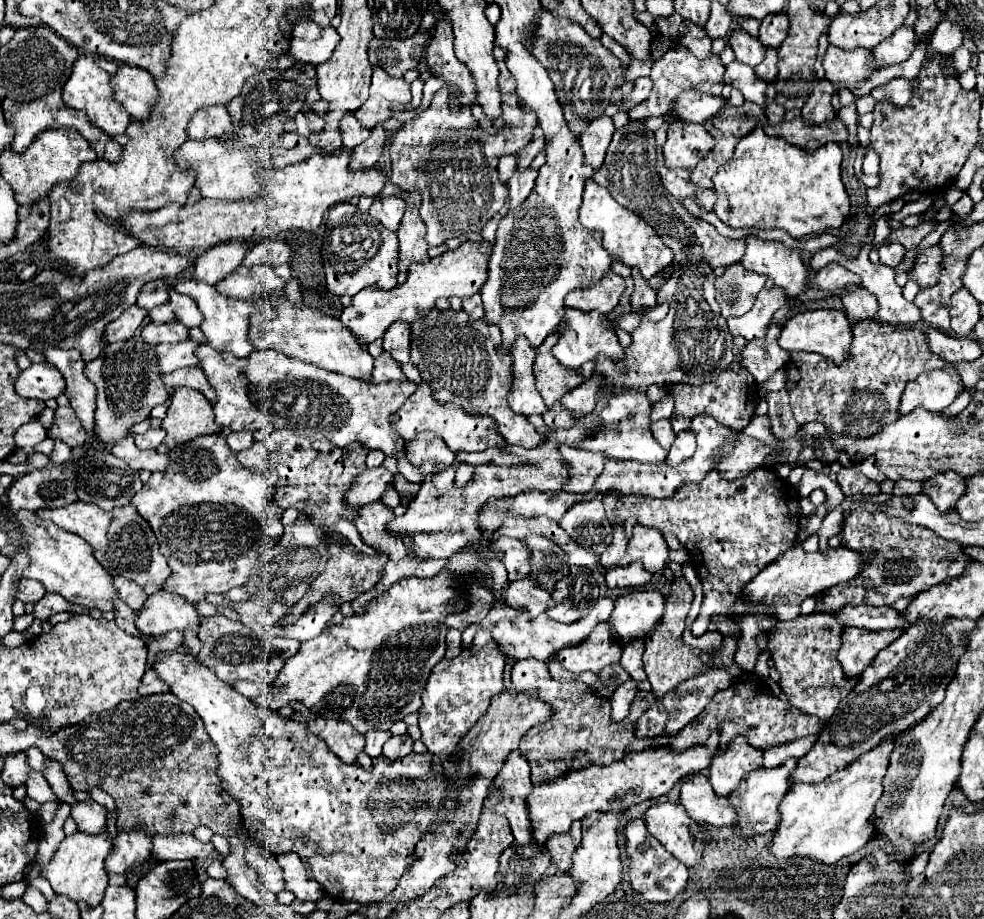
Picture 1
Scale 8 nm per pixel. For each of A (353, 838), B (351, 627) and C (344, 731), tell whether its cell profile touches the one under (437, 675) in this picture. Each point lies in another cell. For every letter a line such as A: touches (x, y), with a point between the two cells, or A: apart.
A: touches (431, 754)
B: touches (426, 684)
C: apart

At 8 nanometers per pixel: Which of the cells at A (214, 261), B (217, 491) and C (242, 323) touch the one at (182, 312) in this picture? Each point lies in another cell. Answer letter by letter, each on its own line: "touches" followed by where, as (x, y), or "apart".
A: apart
B: apart
C: touches (192, 299)

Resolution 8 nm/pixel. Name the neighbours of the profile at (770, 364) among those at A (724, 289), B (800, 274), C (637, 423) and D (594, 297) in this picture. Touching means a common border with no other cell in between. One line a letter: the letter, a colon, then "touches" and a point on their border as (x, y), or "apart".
A: apart
B: apart
C: apart
D: apart

